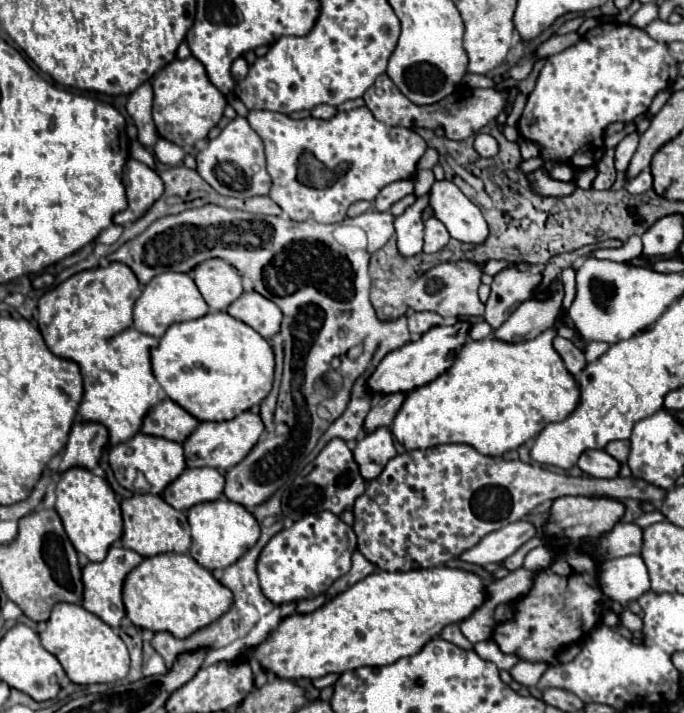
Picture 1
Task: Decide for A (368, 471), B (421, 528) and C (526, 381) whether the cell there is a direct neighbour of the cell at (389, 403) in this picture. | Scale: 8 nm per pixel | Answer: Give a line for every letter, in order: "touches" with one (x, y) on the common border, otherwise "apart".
A: touches (378, 428)
B: apart
C: touches (398, 409)

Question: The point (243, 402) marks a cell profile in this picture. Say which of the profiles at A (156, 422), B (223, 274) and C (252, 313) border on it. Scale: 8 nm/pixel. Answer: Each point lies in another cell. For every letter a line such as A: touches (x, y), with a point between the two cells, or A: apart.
A: touches (183, 408)
B: touches (217, 310)
C: touches (248, 326)

